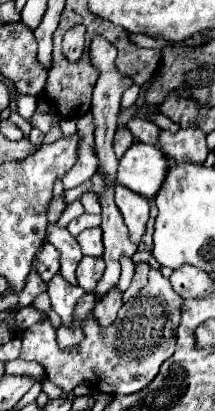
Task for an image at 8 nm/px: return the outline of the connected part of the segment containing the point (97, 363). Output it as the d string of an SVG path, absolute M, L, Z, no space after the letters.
M150 268L148 284L140 290L138 296L120 308L116 324L112 324L104 332L96 326L94 316L90 316L84 322L84 342L70 350L58 348L56 330L52 328L50 320L44 318L44 322L28 328L22 340L20 358L40 362L46 370L48 380L66 392L70 392L80 382L92 382L100 392L108 394L134 394L142 390L158 374L160 362L164 362L164 358L170 358L170 354L174 352L174 330L180 322L182 298L172 290L170 280L164 278L156 268Z

